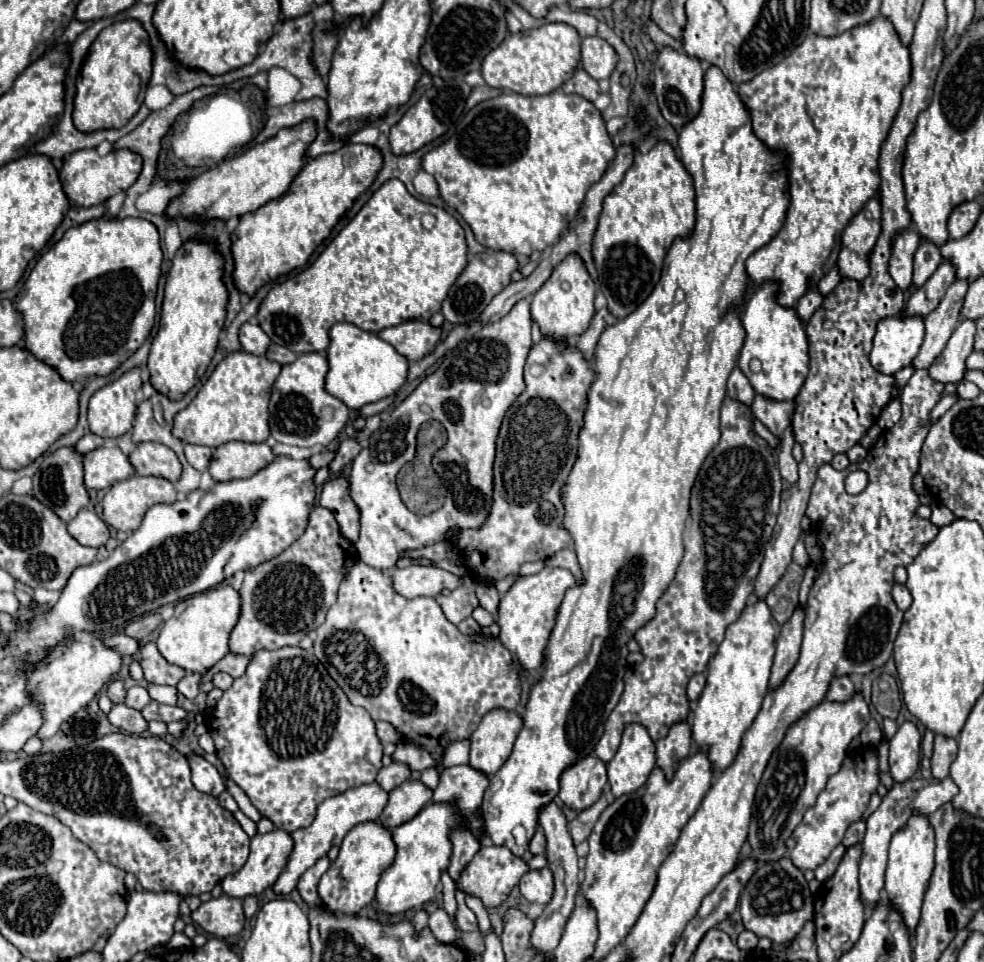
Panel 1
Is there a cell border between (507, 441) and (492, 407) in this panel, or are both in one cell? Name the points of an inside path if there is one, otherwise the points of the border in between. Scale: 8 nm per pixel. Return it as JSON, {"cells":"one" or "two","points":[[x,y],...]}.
{"cells":"two","points":[[488,519],[493,504],[493,469],[499,431],[506,412],[514,403],[514,400],[525,390],[523,369],[533,344]]}

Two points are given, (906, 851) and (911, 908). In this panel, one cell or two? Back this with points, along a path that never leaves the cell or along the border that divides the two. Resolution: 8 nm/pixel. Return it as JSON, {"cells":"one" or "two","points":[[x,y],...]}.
{"cells":"one","points":[[908,879]]}

